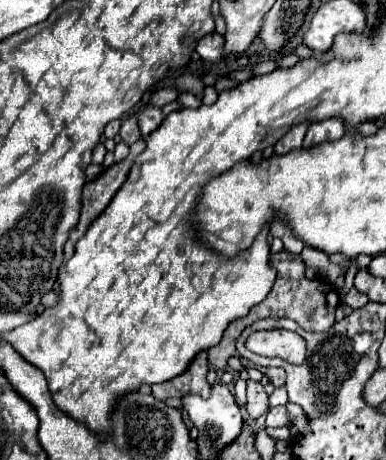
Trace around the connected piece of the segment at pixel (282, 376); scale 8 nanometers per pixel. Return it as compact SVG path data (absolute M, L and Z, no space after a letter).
M269 367L269 368L259 368L262 373L269 378L271 382L273 382L274 386L277 388L281 388L281 386L285 386L286 382L286 373L283 368L280 367Z

